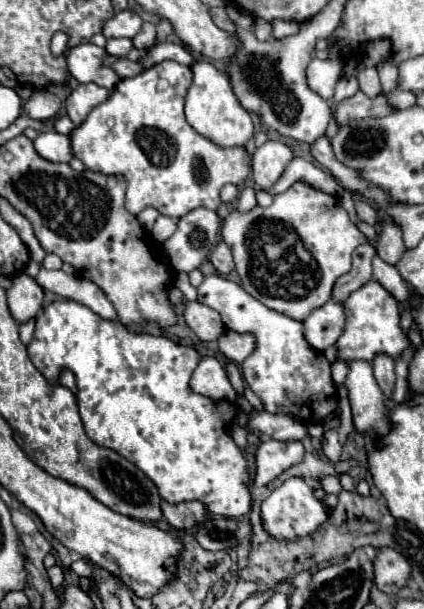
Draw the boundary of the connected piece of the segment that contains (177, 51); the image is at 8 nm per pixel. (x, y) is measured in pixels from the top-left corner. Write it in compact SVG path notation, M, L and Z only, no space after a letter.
M154 44L152 48L146 50L146 54L142 58L138 58L138 64L144 64L146 68L162 62L162 60L176 60L184 66L190 66L194 62L192 54L178 44Z

